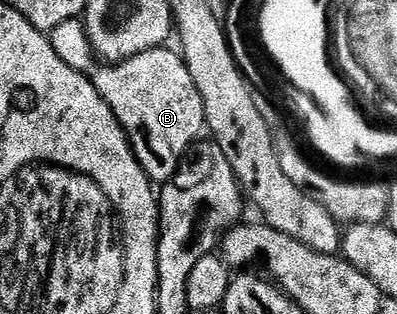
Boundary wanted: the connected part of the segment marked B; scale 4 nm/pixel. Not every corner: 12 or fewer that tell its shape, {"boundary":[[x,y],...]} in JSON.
{"boundary":[[79,20],[49,37],[113,108],[152,183],[205,130],[203,101],[168,48],[104,64]]}

